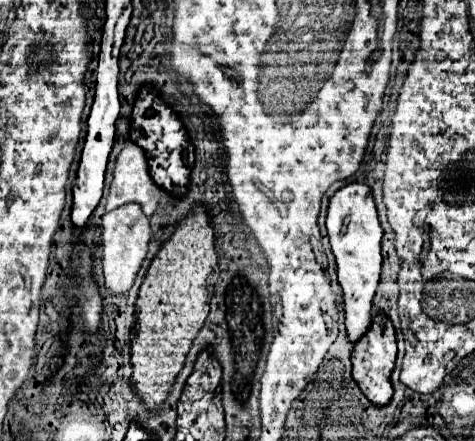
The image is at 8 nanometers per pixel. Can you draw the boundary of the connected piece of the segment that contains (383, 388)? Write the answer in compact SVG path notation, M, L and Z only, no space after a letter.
M377 312L373 316L373 322L371 322L369 330L353 344L353 352L351 352L353 380L359 384L363 394L377 406L385 406L393 396L393 388L391 388L389 376L393 372L395 358L397 358L397 342L395 342L393 322L383 312Z

